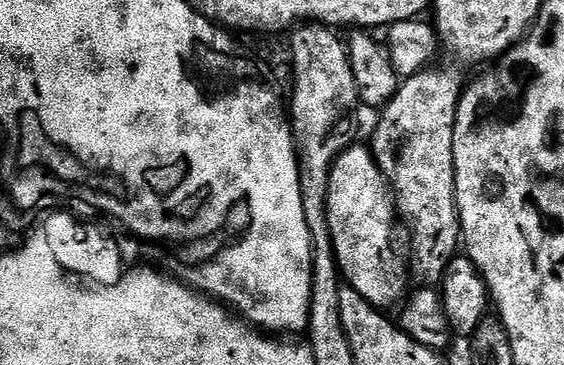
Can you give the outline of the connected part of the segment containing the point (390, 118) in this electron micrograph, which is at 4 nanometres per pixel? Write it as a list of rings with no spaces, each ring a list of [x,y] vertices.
[[[430,66],[398,83],[397,92],[380,109],[381,117],[371,143],[372,154],[393,194],[396,215],[409,231],[408,267],[421,282],[440,281],[462,243],[455,194],[453,131],[463,83],[455,73],[437,67]]]

